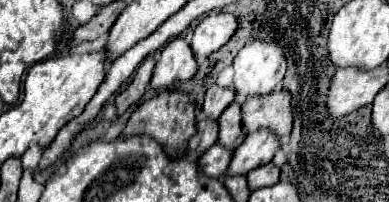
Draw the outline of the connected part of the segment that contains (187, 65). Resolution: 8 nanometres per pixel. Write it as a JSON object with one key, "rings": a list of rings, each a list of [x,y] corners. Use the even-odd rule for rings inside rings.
{"rings":[[[183,36],[173,38],[161,50],[161,58],[155,64],[151,88],[169,90],[181,82],[187,82],[197,74],[197,60],[189,42]]]}

